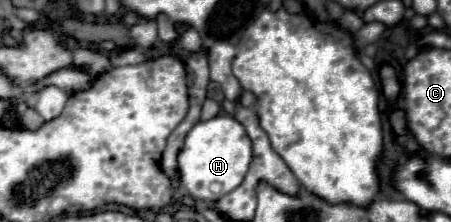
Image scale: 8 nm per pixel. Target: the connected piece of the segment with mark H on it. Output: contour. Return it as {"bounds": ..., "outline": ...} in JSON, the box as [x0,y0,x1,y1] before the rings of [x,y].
{"bounds":[178,114,252,202],"outline":[[[218,114],[212,120],[206,122],[198,122],[186,136],[184,140],[184,148],[178,154],[178,168],[180,168],[180,186],[196,200],[208,200],[208,202],[216,202],[218,198],[222,198],[224,194],[232,192],[234,188],[238,188],[238,184],[242,184],[248,168],[250,168],[250,160],[252,160],[252,144],[250,138],[246,136],[244,126],[230,114]]]}

